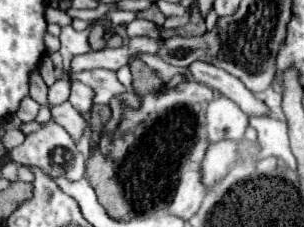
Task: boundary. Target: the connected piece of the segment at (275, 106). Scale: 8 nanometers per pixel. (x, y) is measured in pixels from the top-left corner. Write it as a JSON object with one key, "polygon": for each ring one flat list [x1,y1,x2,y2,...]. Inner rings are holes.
{"polygon":[[269,87,269,91,257,93,257,99,261,99,261,101,269,107,269,117,279,119,279,121,285,121,285,113,283,113,283,109,281,109,281,99,283,99,281,93,277,93,277,91,273,91,273,89]]}

